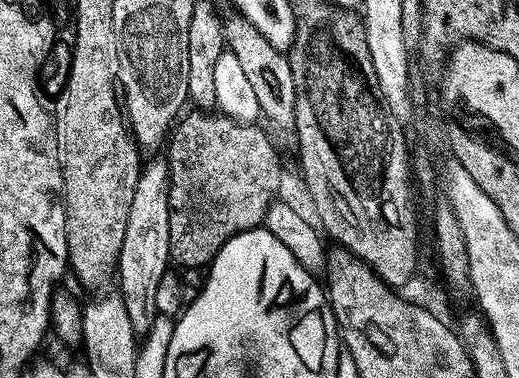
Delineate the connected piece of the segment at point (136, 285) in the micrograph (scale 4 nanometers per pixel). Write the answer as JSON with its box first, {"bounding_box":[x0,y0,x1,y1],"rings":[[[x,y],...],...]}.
{"bounding_box":[116,158,171,337],"rings":[[[164,158],[153,159],[144,164],[141,176],[135,189],[135,197],[131,201],[131,213],[127,213],[127,233],[123,233],[123,249],[117,258],[116,276],[121,277],[119,297],[127,309],[127,317],[131,317],[131,329],[134,336],[145,337],[159,318],[155,303],[160,278],[171,267],[169,258],[169,165]]]}

